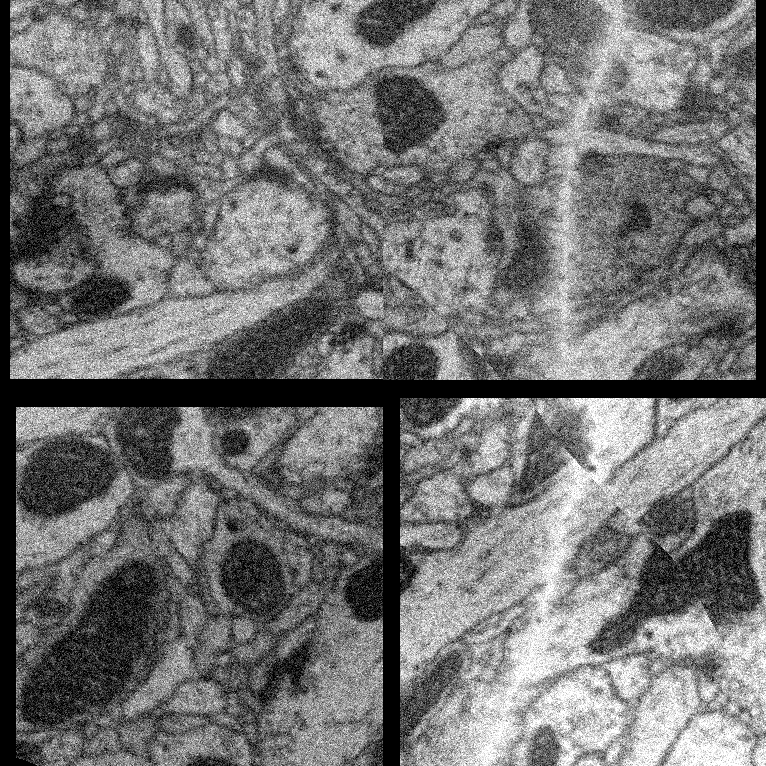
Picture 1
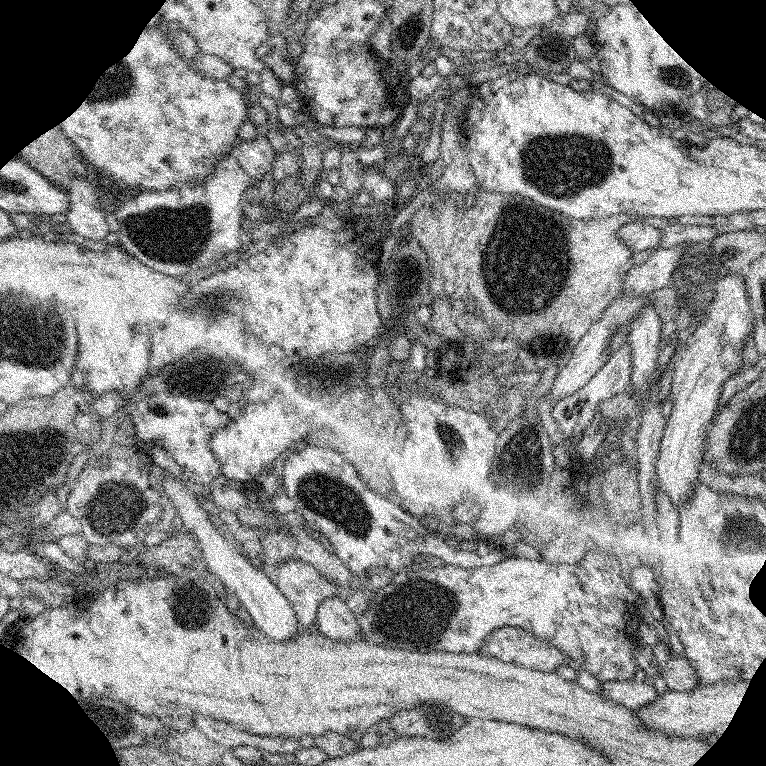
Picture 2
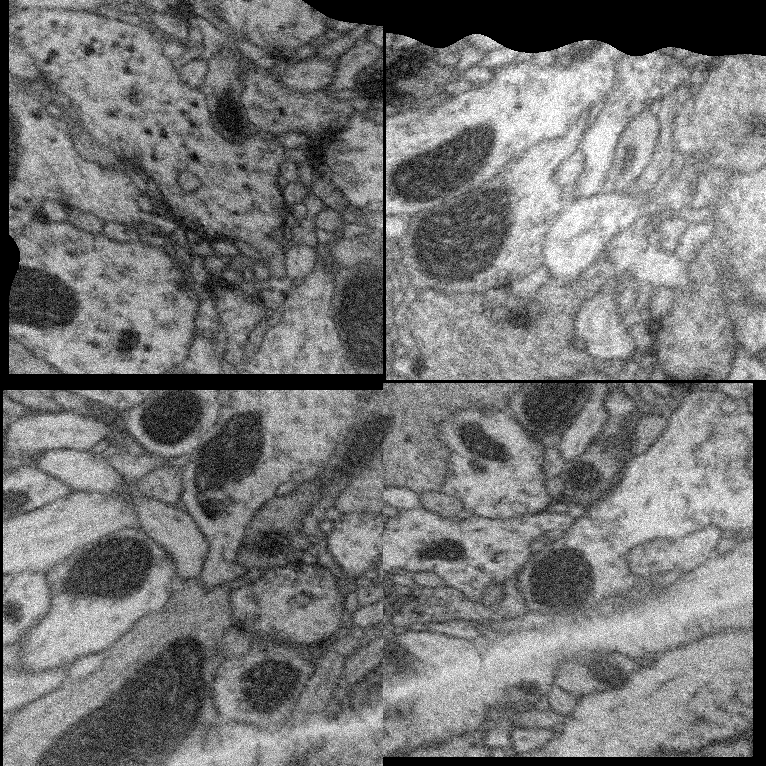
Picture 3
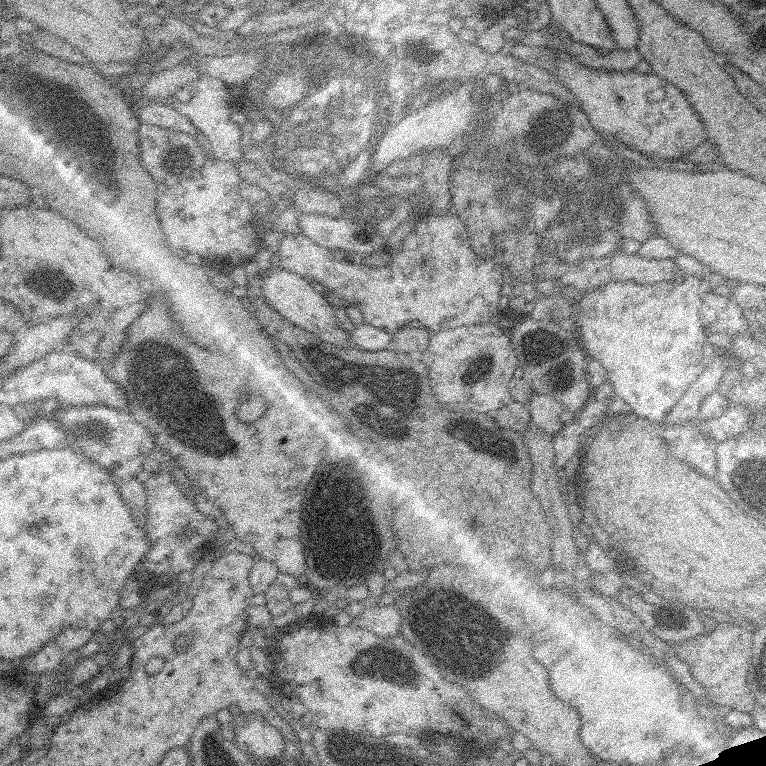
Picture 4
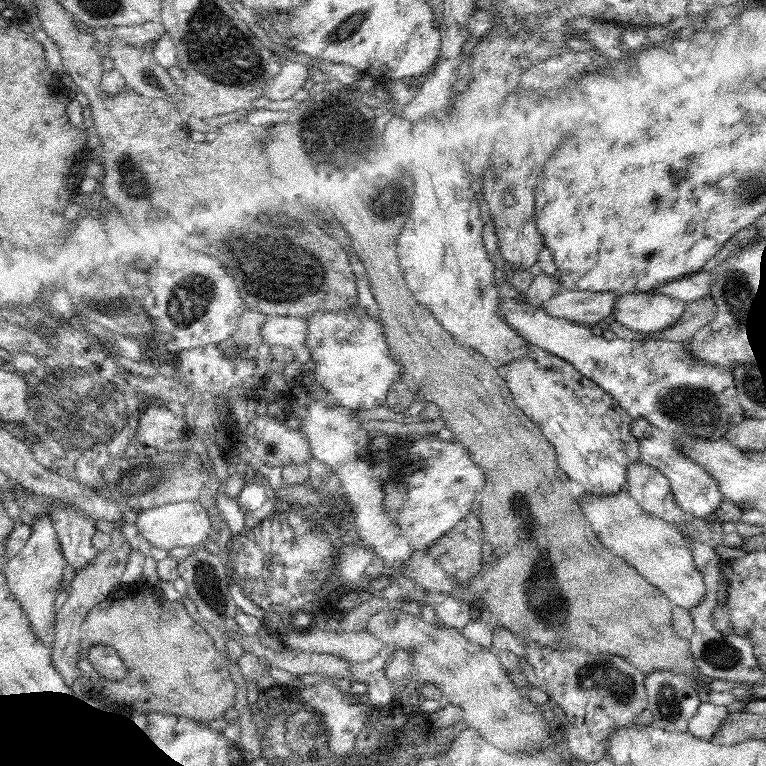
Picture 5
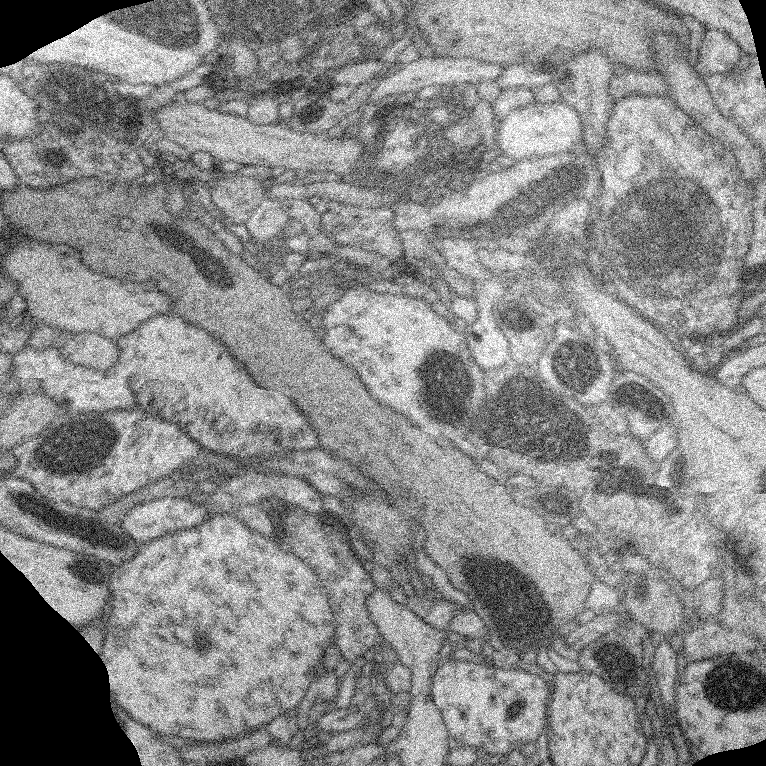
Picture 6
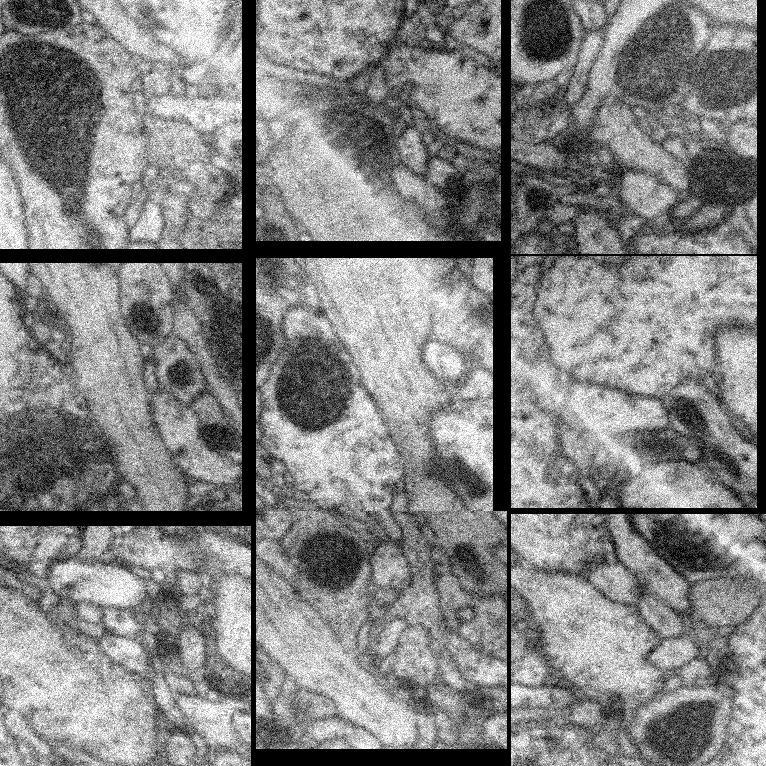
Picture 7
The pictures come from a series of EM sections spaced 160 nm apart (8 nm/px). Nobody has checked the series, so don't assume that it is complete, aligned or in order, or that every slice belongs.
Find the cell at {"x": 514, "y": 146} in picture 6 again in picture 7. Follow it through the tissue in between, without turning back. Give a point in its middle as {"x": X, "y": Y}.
{"x": 106, "y": 585}

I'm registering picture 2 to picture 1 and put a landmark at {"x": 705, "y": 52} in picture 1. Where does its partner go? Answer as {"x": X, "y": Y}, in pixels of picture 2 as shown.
{"x": 764, "y": 375}

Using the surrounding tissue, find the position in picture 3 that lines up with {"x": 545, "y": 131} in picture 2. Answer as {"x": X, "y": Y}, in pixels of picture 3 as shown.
{"x": 417, "y": 149}

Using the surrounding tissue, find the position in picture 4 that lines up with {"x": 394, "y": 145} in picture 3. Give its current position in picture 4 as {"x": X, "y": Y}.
{"x": 356, "y": 695}

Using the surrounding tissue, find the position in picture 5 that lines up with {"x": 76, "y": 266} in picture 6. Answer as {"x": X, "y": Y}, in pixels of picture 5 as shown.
{"x": 627, "y": 559}

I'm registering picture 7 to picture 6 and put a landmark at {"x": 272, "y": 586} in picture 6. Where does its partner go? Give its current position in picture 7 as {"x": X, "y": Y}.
{"x": 580, "y": 320}

